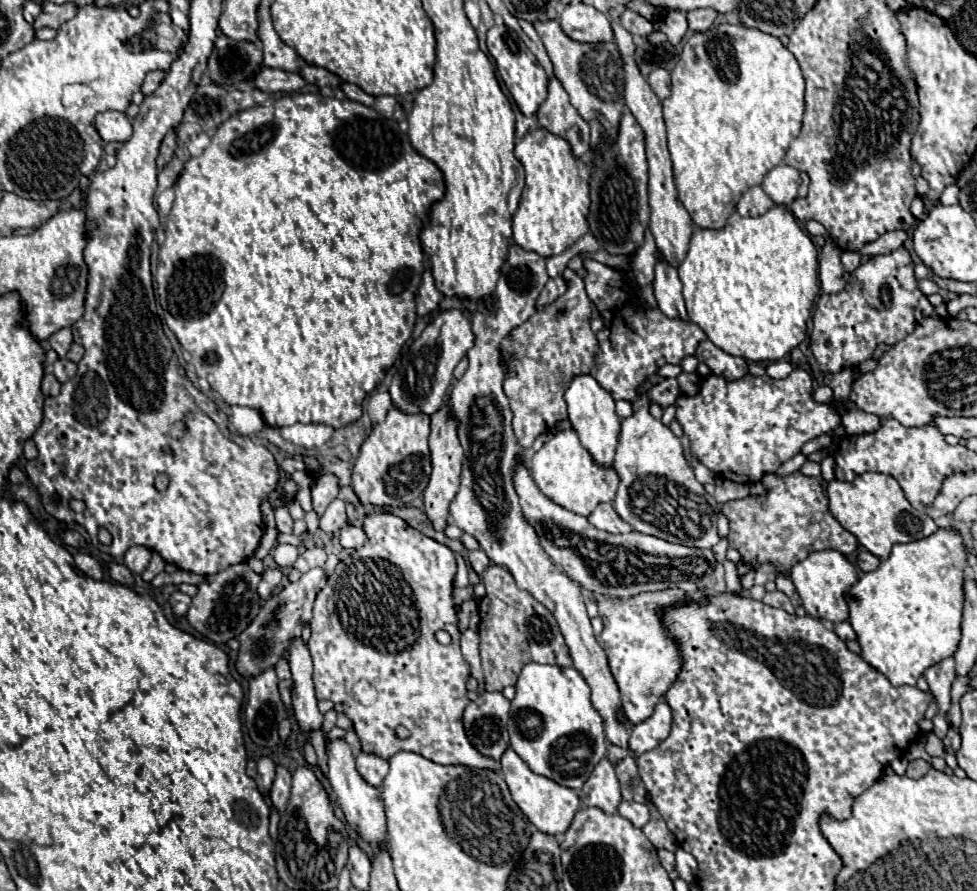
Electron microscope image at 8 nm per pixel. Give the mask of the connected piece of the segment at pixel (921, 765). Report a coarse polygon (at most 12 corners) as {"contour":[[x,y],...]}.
{"contour":[[912,760],[908,764],[908,778],[922,778],[930,764],[926,760]]}

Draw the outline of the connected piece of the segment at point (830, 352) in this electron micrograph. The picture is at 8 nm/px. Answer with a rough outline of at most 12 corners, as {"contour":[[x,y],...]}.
{"contour":[[904,246],[820,294],[810,348],[856,368],[916,328],[922,292]]}

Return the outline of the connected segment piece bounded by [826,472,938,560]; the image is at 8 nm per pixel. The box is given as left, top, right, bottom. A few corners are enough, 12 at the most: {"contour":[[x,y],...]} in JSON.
{"contour":[[892,476],[830,480],[830,514],[882,560],[938,530]]}

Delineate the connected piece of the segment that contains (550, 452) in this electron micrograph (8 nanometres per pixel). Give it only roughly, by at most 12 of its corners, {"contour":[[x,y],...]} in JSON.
{"contour":[[574,430],[554,434],[530,460],[536,486],[588,516],[616,494]]}

